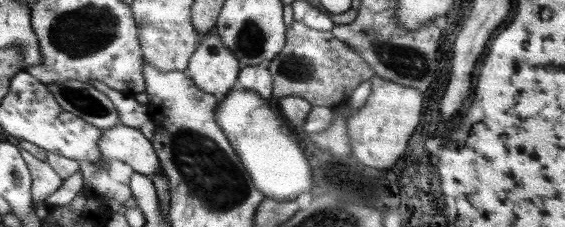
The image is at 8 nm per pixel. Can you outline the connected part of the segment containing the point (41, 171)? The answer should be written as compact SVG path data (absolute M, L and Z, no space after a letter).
M20 148L20 154L28 165L33 178L31 188L33 195L32 203L39 203L39 201L50 202L50 198L56 196L64 188L66 181L61 179L59 174L47 162L37 159L23 148Z

